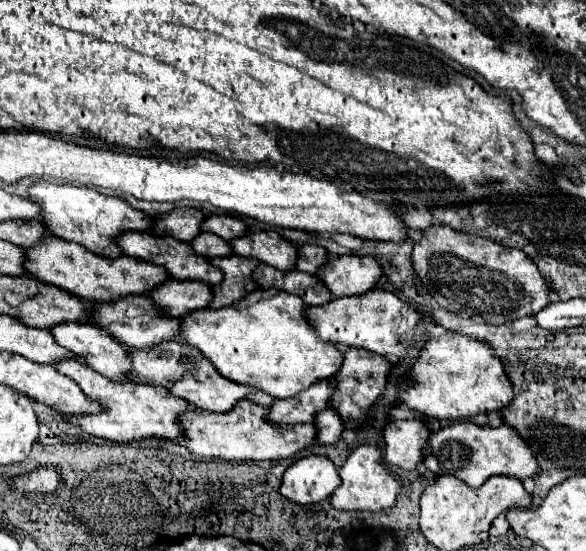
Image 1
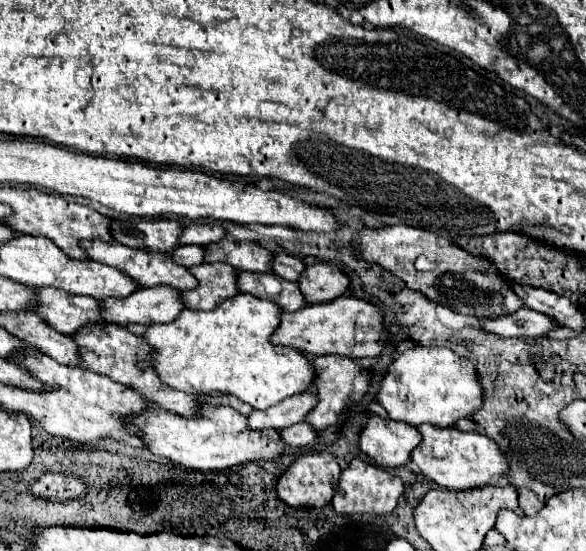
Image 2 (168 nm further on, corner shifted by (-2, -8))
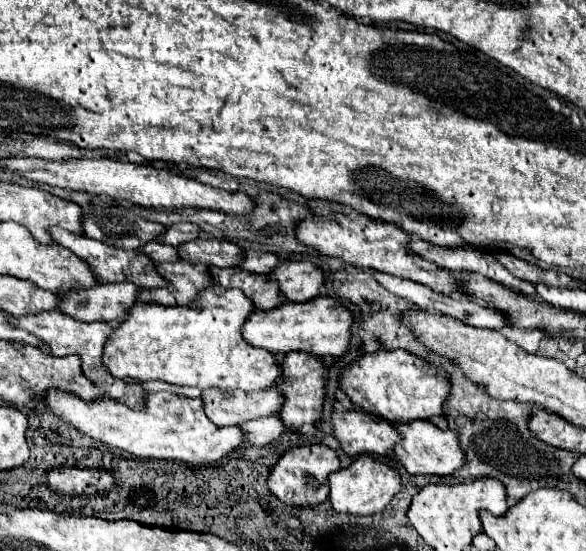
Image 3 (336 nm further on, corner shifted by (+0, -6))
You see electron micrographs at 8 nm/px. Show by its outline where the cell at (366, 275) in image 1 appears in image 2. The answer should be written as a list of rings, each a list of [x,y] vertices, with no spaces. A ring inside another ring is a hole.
[[[320,262],[304,268],[298,278],[298,286],[308,304],[322,304],[342,296],[348,290],[350,280],[340,268]]]

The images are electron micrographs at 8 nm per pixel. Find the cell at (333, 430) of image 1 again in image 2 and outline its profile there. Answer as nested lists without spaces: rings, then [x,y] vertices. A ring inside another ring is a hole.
[[[306,422],[292,424],[290,428],[280,430],[280,436],[282,436],[282,442],[286,446],[308,446],[308,444],[314,444],[314,440],[316,440],[316,432]]]

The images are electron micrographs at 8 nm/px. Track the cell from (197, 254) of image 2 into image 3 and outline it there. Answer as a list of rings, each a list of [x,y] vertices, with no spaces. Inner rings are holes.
[[[150,242],[148,246],[144,246],[144,252],[150,254],[150,256],[154,258],[154,262],[158,262],[158,264],[180,260],[180,256],[178,256],[178,248],[172,248],[172,246],[162,244],[162,242]]]

